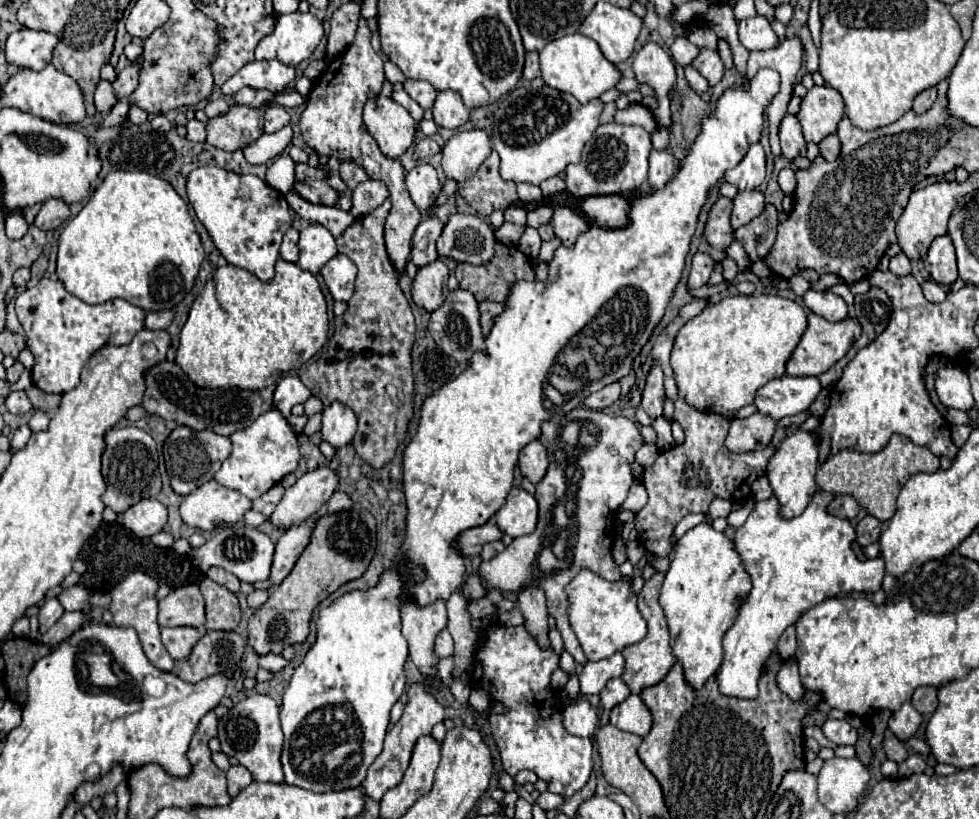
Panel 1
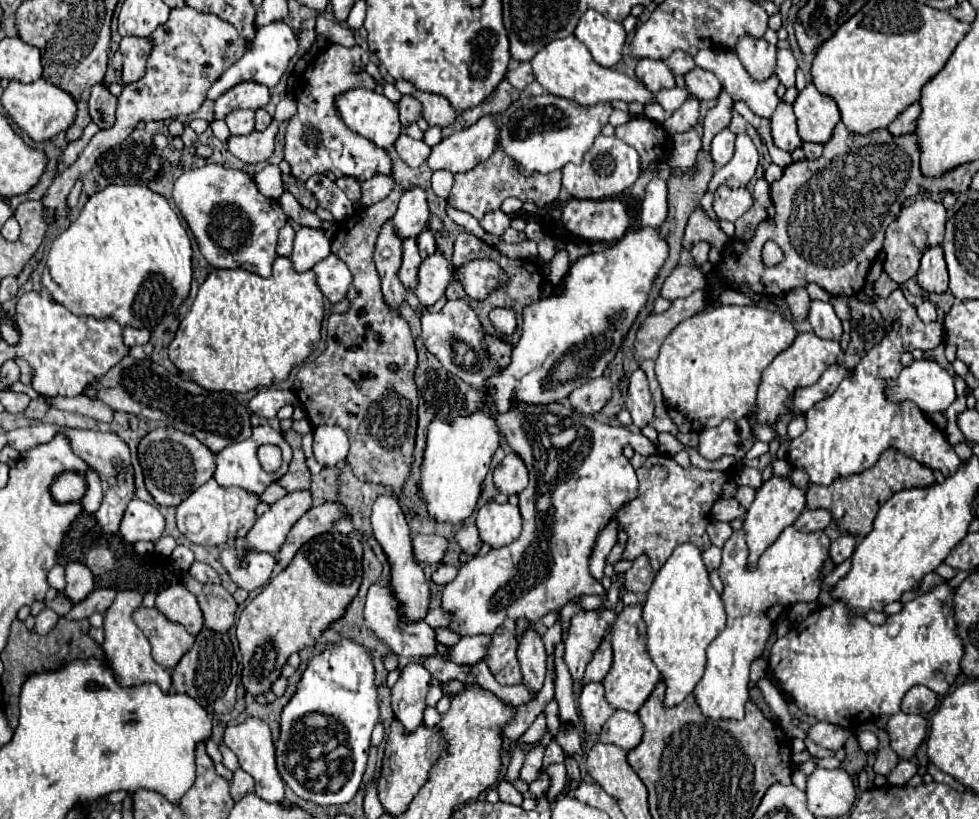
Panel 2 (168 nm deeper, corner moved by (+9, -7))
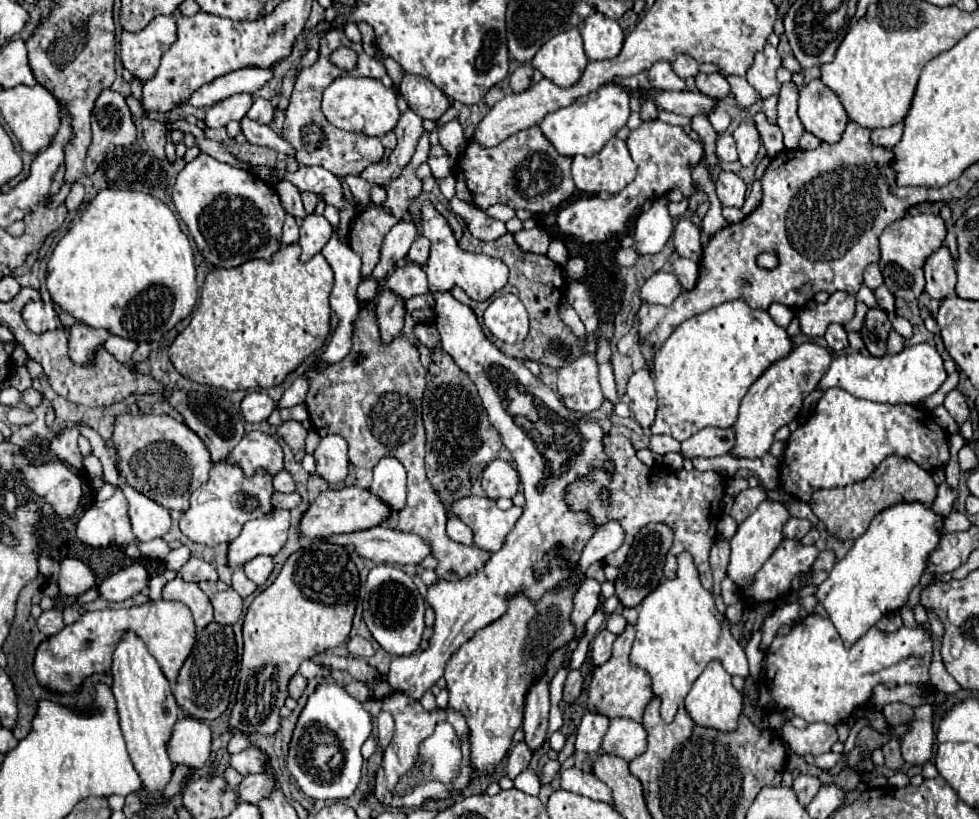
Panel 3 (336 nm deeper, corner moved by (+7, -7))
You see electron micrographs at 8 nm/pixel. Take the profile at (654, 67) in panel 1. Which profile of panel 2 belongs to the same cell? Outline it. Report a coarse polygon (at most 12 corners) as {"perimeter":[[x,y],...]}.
{"perimeter":[[639,59],[635,77],[649,89],[675,87],[663,61]]}

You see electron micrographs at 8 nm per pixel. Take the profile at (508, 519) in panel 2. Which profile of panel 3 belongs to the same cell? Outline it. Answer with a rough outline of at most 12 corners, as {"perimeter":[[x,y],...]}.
{"perimeter":[[461,497],[449,509],[479,549],[499,551],[521,517],[487,497]]}

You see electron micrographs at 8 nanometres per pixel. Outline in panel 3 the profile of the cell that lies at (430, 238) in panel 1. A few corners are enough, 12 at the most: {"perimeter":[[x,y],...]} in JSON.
{"perimeter":[[415,263],[399,265],[387,279],[401,299],[427,295],[427,275]]}

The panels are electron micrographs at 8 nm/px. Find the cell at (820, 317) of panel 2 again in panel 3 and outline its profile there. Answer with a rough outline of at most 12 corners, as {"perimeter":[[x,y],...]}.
{"perimeter":[[831,323],[825,341],[833,351],[849,347],[841,325]]}

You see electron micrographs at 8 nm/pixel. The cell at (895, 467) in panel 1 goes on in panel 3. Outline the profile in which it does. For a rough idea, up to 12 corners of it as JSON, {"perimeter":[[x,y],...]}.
{"perimeter":[[887,457],[867,481],[819,489],[809,505],[839,541],[897,503],[931,505],[937,485]]}

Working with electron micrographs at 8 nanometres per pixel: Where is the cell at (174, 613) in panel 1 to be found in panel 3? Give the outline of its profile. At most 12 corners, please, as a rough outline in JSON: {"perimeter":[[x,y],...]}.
{"perimeter":[[169,581],[163,599],[185,603],[197,629],[213,621],[209,597],[193,581]]}

